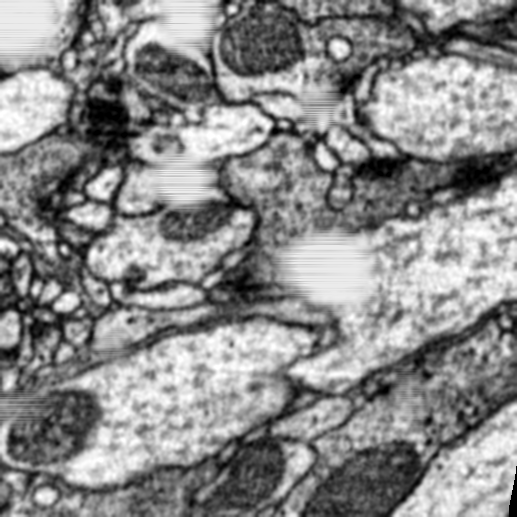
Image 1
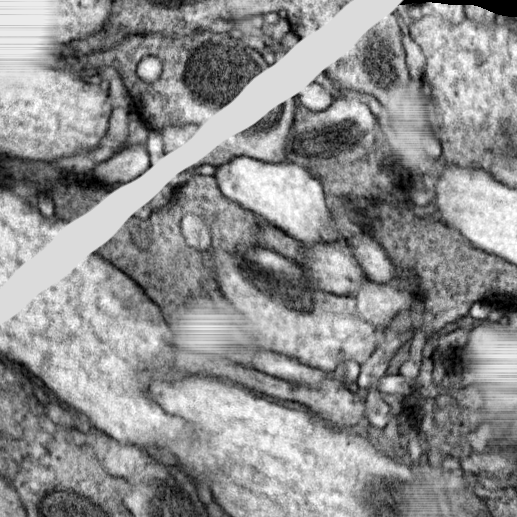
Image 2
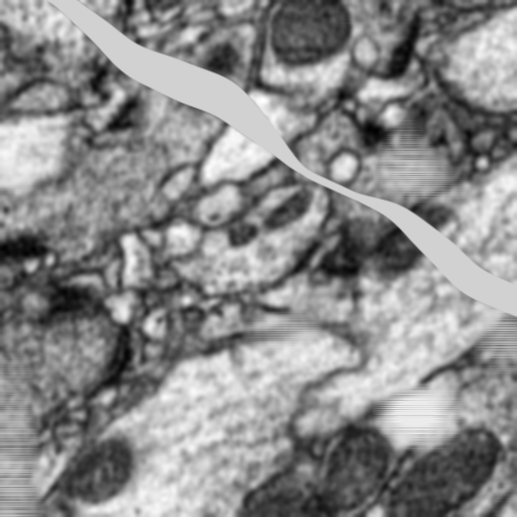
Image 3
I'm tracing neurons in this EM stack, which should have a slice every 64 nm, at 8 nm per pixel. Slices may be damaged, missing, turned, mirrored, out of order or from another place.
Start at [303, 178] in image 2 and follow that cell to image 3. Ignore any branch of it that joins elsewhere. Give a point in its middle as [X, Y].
[248, 146]

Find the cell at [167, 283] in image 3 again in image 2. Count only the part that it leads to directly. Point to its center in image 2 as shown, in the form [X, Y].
[378, 304]

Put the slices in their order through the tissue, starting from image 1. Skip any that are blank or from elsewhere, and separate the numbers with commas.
1, 2, 3

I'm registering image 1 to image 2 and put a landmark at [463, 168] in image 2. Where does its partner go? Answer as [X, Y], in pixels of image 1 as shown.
[37, 74]

